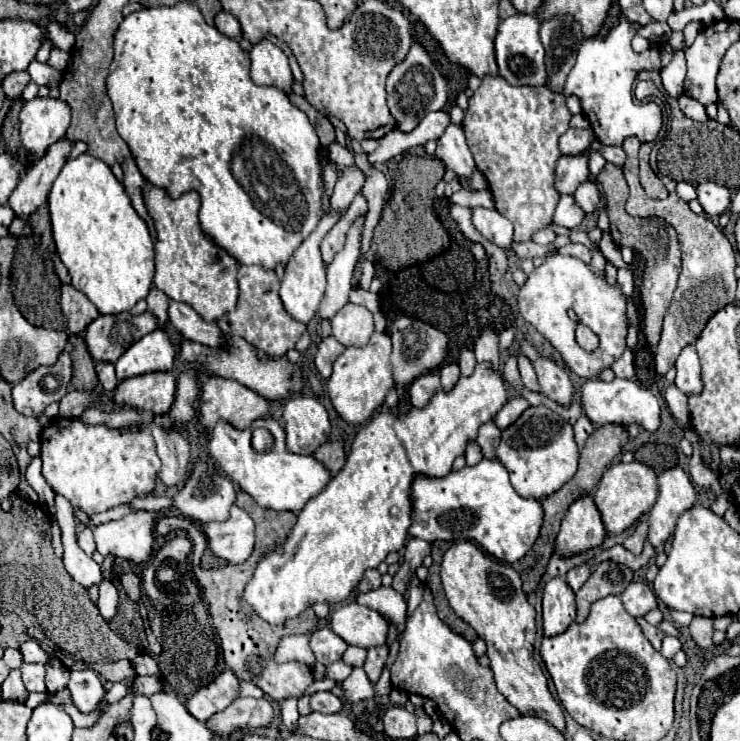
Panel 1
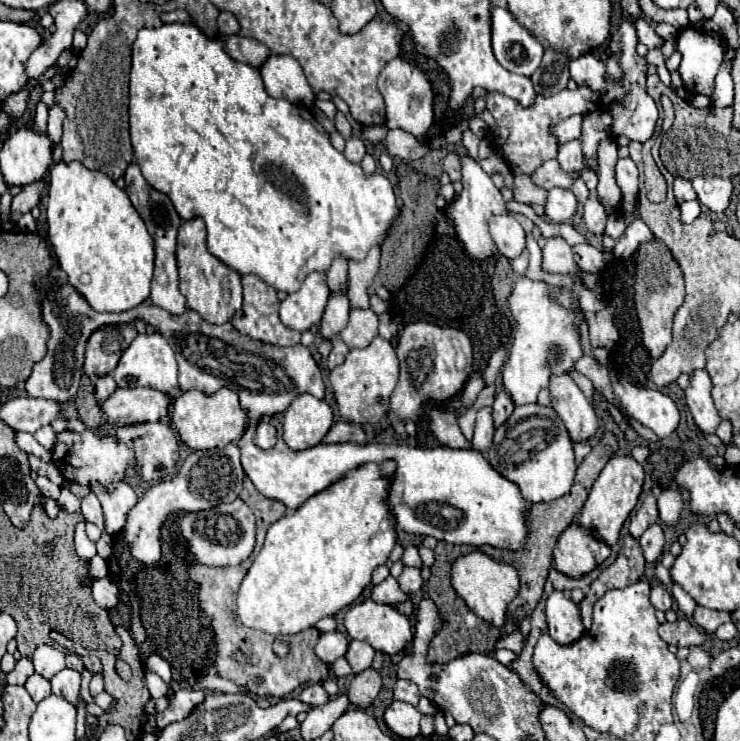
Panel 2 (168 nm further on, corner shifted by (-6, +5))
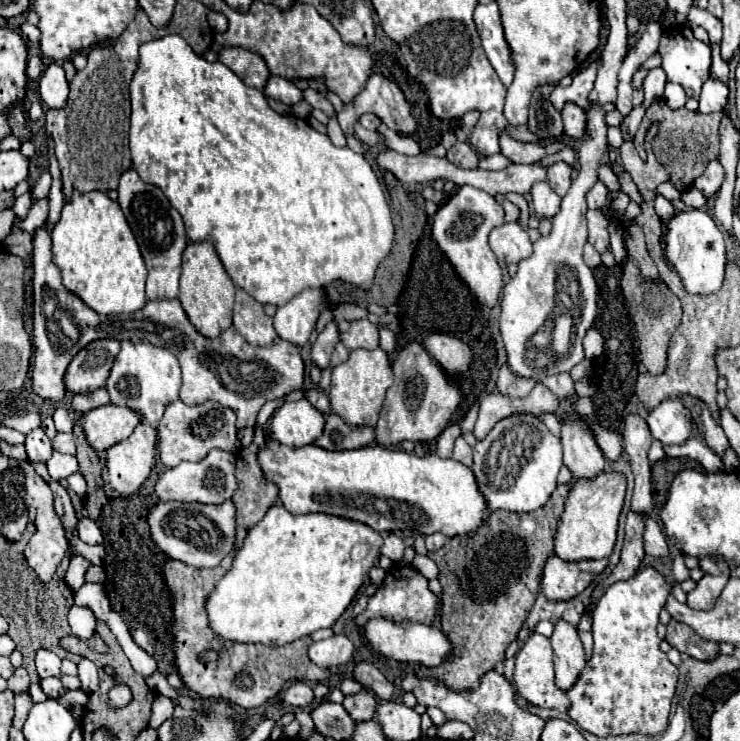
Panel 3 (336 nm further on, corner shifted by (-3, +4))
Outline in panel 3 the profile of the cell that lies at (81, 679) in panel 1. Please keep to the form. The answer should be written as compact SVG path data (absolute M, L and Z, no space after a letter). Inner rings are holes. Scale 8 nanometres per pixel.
M81 659L77 667L79 667L81 691L85 691L85 693L95 691L95 687L99 687L99 673L97 673L97 667L95 667L89 659Z

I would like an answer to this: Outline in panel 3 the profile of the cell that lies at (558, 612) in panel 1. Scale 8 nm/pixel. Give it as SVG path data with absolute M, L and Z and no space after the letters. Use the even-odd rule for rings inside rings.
M563 619L555 623L551 643L553 643L553 661L555 661L555 685L567 691L575 685L587 663L583 643L577 635L577 629L565 623Z

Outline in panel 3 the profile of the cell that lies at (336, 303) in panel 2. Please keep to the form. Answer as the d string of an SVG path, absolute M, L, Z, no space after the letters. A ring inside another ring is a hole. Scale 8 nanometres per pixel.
M329 323L317 337L317 341L313 343L313 349L311 349L311 359L313 363L323 371L329 367L329 359L331 359L331 353L333 353L333 347L335 343L339 341L339 331L337 331L337 325L335 323Z

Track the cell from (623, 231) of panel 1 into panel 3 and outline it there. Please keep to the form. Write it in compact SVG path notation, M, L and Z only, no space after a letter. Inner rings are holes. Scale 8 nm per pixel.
M631 257L627 259L625 269L623 269L621 289L625 295L627 307L631 311L631 317L635 321L635 331L639 337L643 365L651 375L661 375L667 365L669 339L681 323L681 303L665 283L647 283L647 281L639 279L639 267L637 267L635 259L631 259Z

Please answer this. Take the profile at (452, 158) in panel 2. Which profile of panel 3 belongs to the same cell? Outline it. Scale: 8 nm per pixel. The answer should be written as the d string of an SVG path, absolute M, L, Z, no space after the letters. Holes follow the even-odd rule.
M455 143L447 151L447 159L463 169L477 169L477 165L479 165L479 155L469 143Z

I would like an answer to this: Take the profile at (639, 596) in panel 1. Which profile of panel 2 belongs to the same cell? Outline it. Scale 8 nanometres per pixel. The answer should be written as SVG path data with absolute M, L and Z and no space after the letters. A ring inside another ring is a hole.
M662 584L652 586L652 590L650 590L650 602L652 602L652 606L654 606L656 610L662 610L662 612L674 608L672 596L670 596L670 592L668 592Z

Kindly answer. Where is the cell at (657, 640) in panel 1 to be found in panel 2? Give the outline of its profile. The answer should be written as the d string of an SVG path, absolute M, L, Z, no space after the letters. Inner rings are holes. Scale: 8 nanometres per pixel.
M678 618L678 620L672 622L672 624L670 624L670 622L660 624L658 634L660 634L660 638L662 638L666 644L674 644L674 646L678 646L678 648L682 648L682 646L690 648L690 646L702 644L702 642L706 640L706 634L704 634L700 628L692 626L686 618Z

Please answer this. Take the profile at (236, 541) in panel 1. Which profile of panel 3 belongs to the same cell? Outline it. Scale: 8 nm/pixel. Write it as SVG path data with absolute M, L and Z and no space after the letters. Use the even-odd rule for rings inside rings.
M229 499L221 505L157 501L147 513L147 523L153 541L165 555L193 567L217 567L235 543L235 507Z

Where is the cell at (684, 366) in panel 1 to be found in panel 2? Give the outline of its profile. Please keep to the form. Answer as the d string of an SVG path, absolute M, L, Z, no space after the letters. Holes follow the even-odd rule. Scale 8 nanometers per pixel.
M704 368L694 370L690 374L690 384L686 388L686 402L688 402L688 408L690 408L698 428L714 434L716 426L720 424L720 416L718 416L718 410L710 396L710 388L712 388L712 382L710 382L708 372Z

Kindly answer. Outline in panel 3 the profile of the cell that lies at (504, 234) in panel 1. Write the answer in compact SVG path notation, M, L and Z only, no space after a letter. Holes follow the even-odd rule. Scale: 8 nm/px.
M503 223L501 227L495 227L489 235L489 247L497 259L505 261L507 265L519 263L533 251L529 235L519 223Z

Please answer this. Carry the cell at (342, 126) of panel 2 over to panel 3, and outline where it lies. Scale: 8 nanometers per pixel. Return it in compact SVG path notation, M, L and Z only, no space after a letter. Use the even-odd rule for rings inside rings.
M303 89L303 99L305 99L313 109L321 109L321 111L325 111L329 117L335 115L333 105L331 105L321 93L317 93L317 91L313 91L313 89Z

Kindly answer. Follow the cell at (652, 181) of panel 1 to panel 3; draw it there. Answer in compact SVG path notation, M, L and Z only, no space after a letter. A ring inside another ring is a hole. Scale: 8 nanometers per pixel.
M663 99L653 101L651 107L647 109L637 133L635 133L635 139L633 139L633 145L643 159L647 159L643 143L645 143L645 133L651 127L651 123L659 123L657 135L651 141L653 155L657 157L657 161L669 173L669 181L679 191L685 191L687 187L693 185L693 181L699 175L703 175L705 165L719 155L719 133L717 133L717 129L719 129L719 123L721 123L721 113L703 115L699 111L687 111L685 107L683 109L671 109Z

